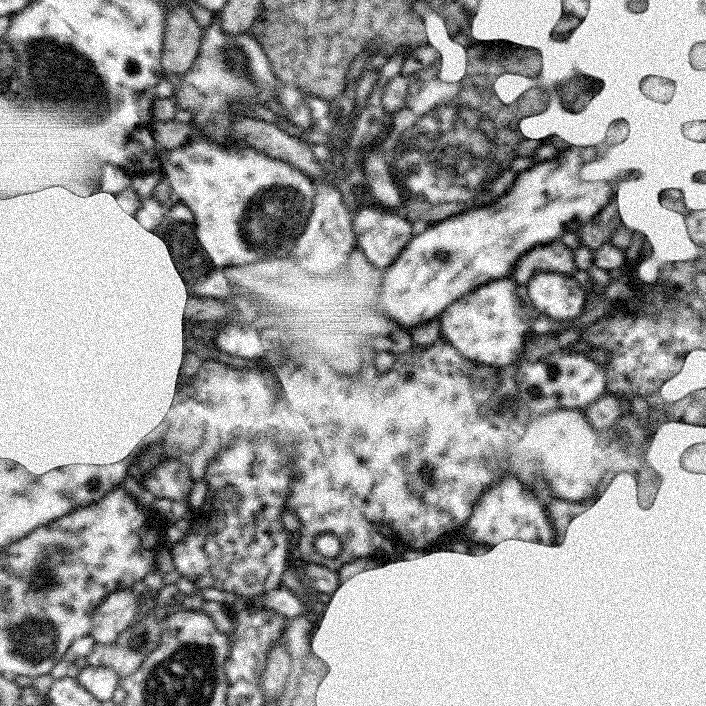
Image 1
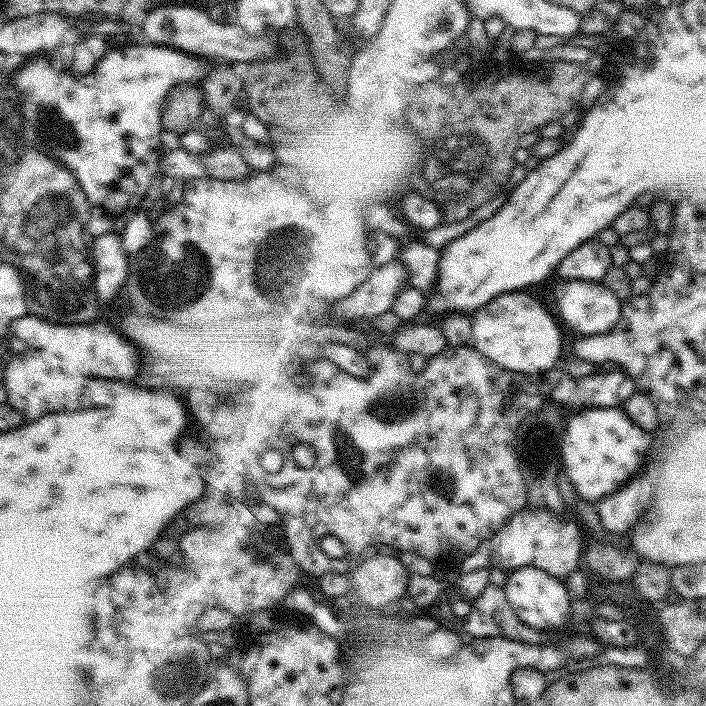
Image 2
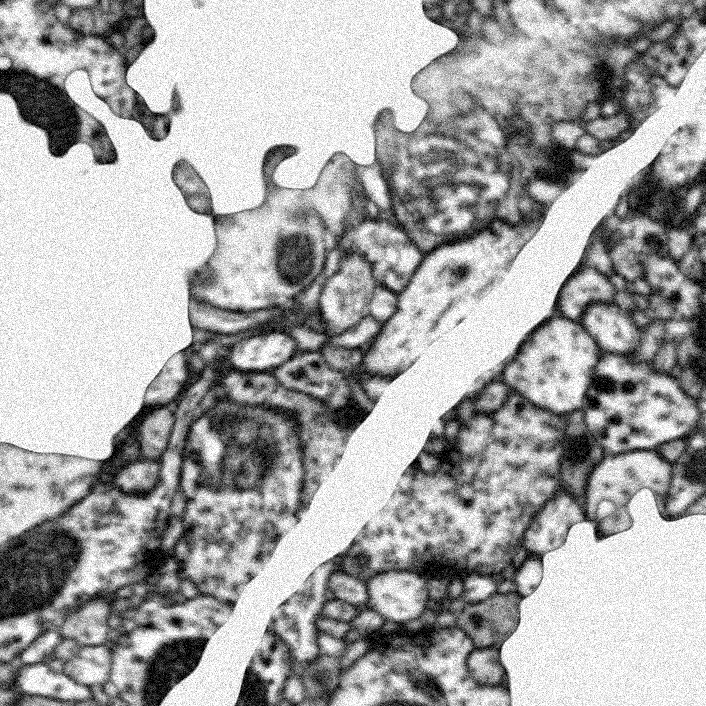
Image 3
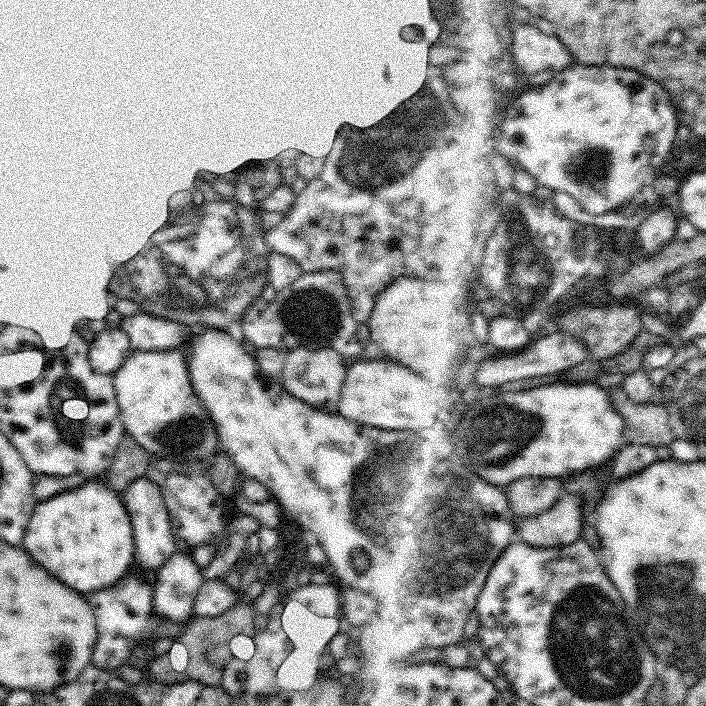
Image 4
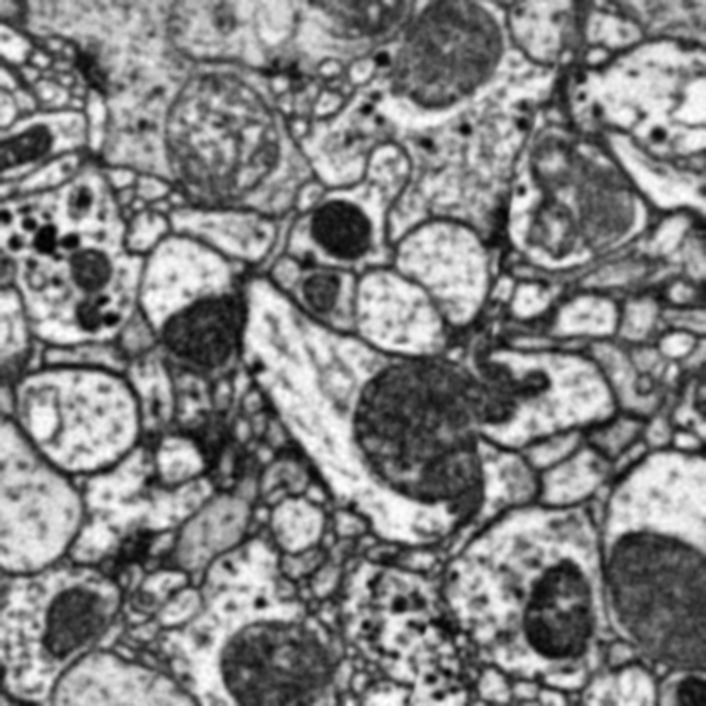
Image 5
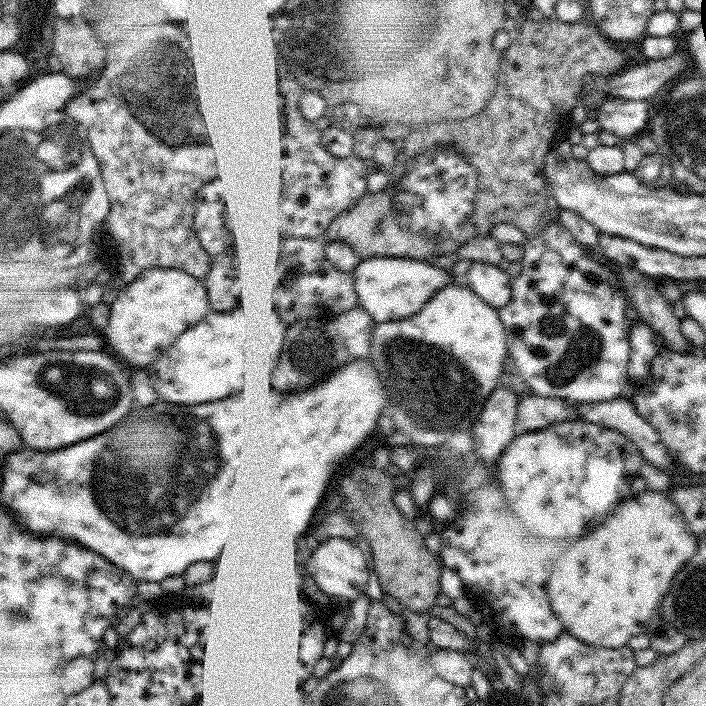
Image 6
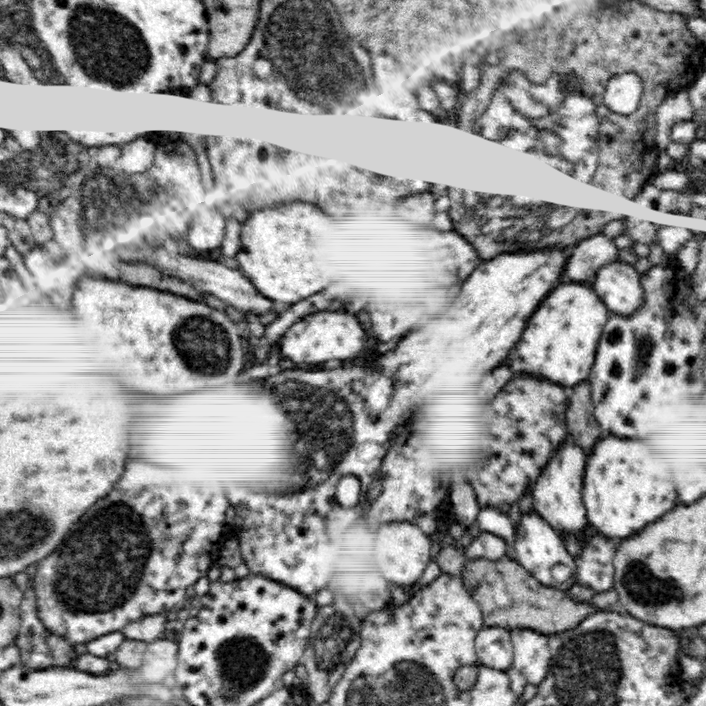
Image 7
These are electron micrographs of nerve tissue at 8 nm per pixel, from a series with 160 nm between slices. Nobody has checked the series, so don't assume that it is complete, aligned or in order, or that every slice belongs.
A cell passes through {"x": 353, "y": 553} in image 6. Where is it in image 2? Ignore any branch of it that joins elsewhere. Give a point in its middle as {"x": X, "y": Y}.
{"x": 381, "y": 580}

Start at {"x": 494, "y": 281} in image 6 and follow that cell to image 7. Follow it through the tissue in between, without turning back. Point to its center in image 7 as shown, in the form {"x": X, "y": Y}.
{"x": 621, "y": 288}

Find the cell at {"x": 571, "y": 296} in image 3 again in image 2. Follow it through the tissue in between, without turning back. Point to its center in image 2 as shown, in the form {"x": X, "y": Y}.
{"x": 591, "y": 262}

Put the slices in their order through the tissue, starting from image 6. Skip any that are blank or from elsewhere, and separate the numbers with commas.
6, 5, 4, 7, 3, 1, 2

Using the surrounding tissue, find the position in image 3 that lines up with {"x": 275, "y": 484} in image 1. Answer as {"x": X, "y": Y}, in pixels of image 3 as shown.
{"x": 264, "y": 481}

